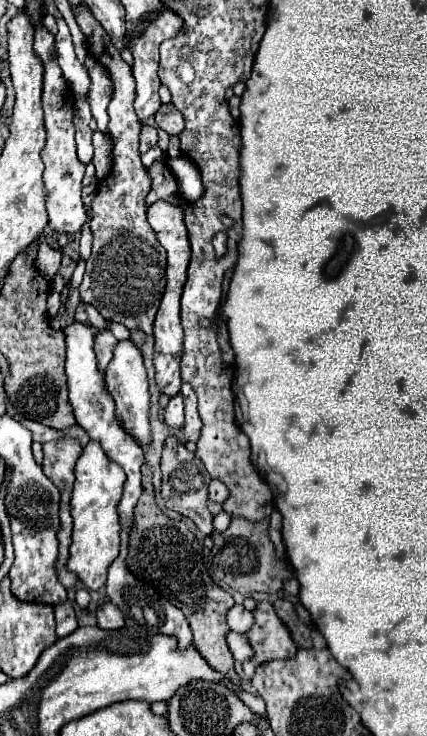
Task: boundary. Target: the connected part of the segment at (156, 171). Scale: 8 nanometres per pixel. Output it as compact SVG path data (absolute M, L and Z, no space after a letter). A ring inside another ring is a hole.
M164 161L154 163L148 171L152 177L152 191L146 197L146 205L152 205L158 199L164 199L176 205L184 205L184 199L180 197L180 191L178 191L178 183Z

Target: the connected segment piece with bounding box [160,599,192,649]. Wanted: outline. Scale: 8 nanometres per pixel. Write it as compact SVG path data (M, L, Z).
M162 599L162 601L164 601L164 605L162 605L164 607L164 625L160 625L160 633L176 635L180 649L188 647L192 643L192 631L190 631L190 625L186 623L186 617L172 603L168 603L166 599Z

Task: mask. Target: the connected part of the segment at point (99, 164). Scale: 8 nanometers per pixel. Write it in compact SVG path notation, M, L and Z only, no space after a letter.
M100 131L94 133L94 167L96 167L96 177L102 181L110 173L110 163L112 163L112 143L108 143L108 137Z

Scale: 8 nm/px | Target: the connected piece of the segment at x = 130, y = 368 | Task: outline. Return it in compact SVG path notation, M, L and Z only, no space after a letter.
M120 341L114 349L114 357L106 367L106 387L116 403L116 415L126 427L126 431L142 445L152 441L150 431L150 391L146 381L146 369L142 363L142 353L132 341Z

